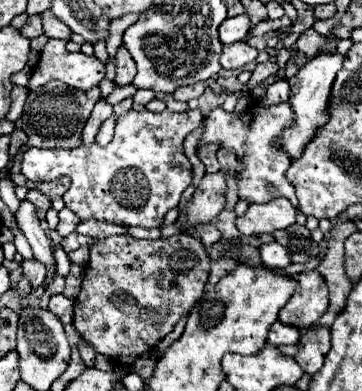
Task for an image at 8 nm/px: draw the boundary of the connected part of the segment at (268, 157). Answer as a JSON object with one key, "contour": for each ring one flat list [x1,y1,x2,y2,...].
{"contour":[[251,102,251,106,239,116,235,116,233,112,229,114,223,108,215,108,205,118,205,132,201,136,199,146,219,142,225,148,233,148,237,156,243,158,245,168,237,180,241,198,247,198,249,202,267,202,267,200,283,196,291,200,291,204,297,208,299,202,295,196,295,186,285,176,291,160,283,150,275,146,277,136,291,124,293,124,293,110,287,102,269,106,269,108,259,108,259,102]]}

